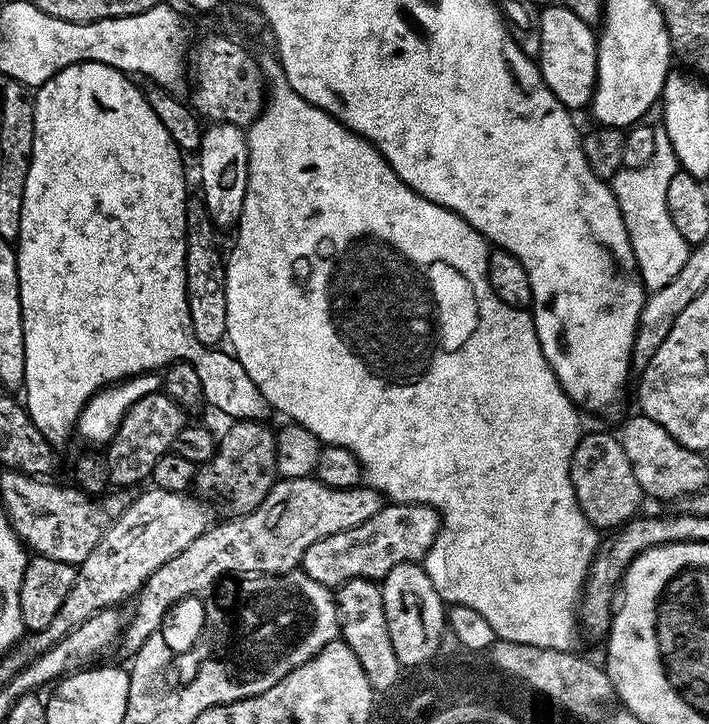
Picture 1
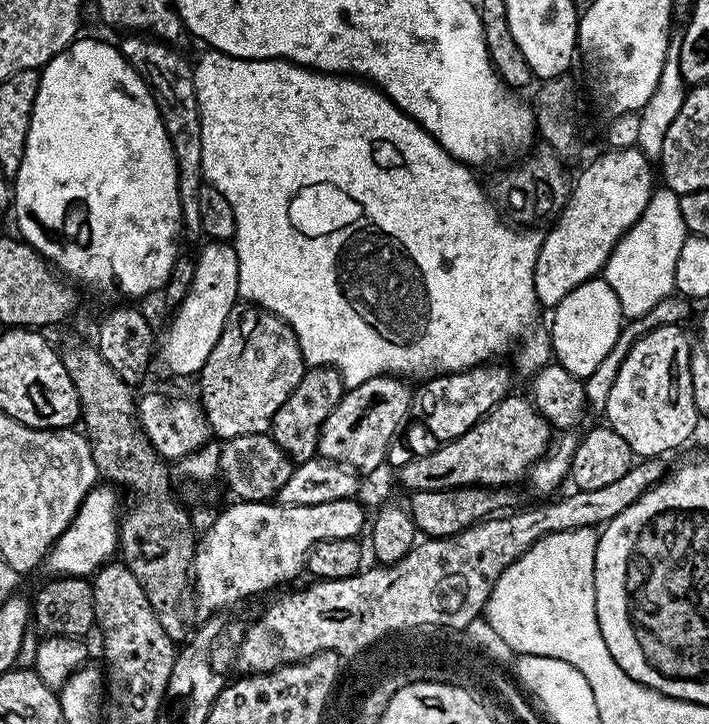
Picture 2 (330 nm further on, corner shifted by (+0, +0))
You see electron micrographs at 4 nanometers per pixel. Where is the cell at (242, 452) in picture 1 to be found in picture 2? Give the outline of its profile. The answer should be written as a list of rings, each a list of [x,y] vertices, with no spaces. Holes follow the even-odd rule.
[[[312,366],[305,371],[302,382],[294,386],[294,394],[290,394],[290,398],[286,398],[282,406],[278,406],[278,414],[274,414],[272,419],[270,435],[282,450],[286,450],[286,454],[293,462],[301,464],[317,455],[316,446],[322,422],[330,418],[330,410],[338,406],[345,391],[344,380],[340,377],[338,368]]]

